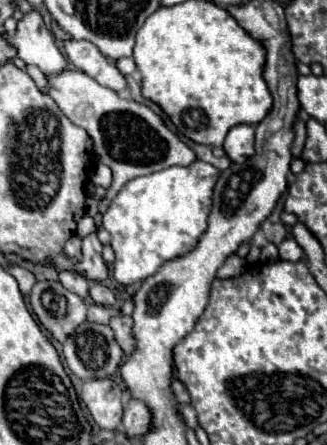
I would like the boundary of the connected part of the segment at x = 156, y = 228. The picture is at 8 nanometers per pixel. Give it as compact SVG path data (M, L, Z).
M195 161L189 167L171 167L135 177L121 187L103 213L103 227L111 233L111 247L115 251L113 275L119 285L139 283L151 277L163 263L195 249L207 229L217 179L217 167Z

